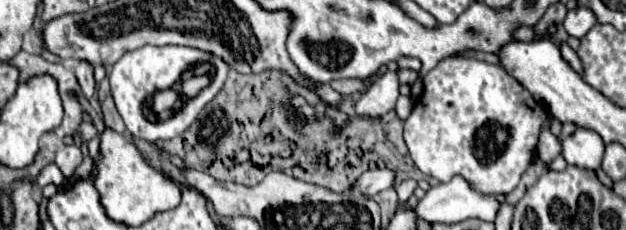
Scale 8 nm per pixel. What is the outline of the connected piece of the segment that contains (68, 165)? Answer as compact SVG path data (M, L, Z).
M70 144L70 146L64 146L62 150L56 152L56 166L62 170L62 174L66 178L70 178L76 170L76 166L80 166L82 162L82 152L76 144Z

